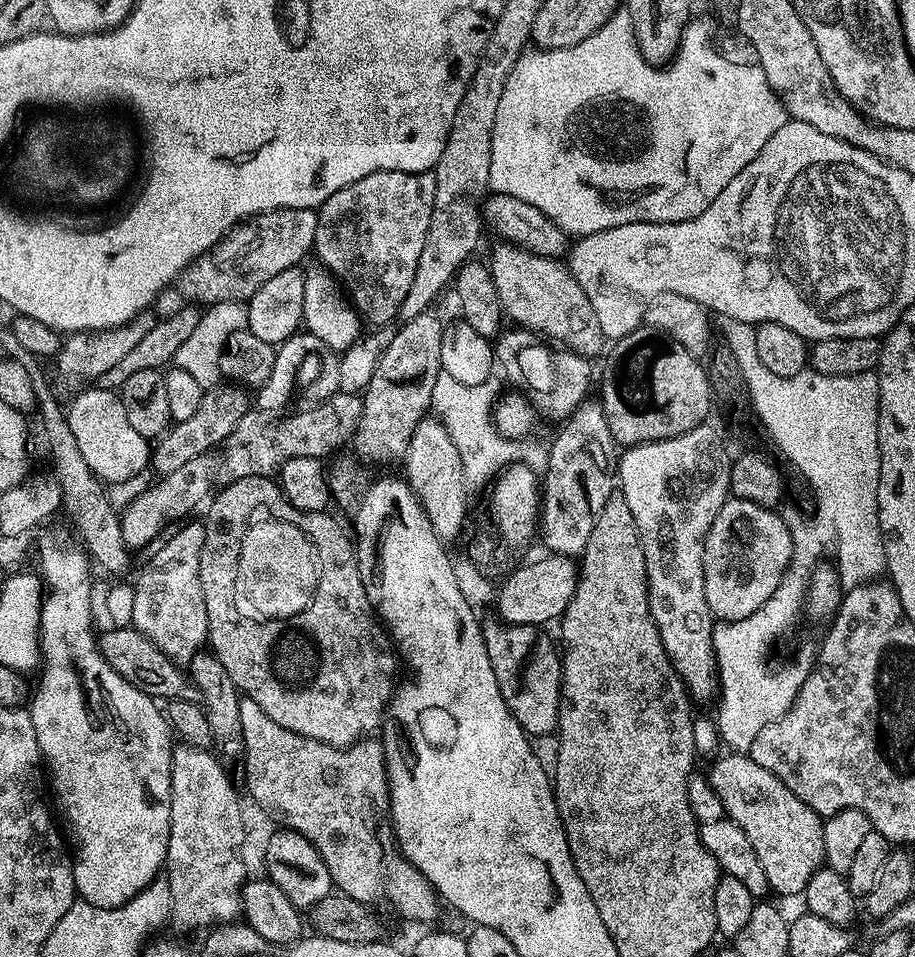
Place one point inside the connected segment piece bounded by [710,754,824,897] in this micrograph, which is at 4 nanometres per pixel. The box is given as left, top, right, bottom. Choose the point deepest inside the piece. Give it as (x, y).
(786, 835)

